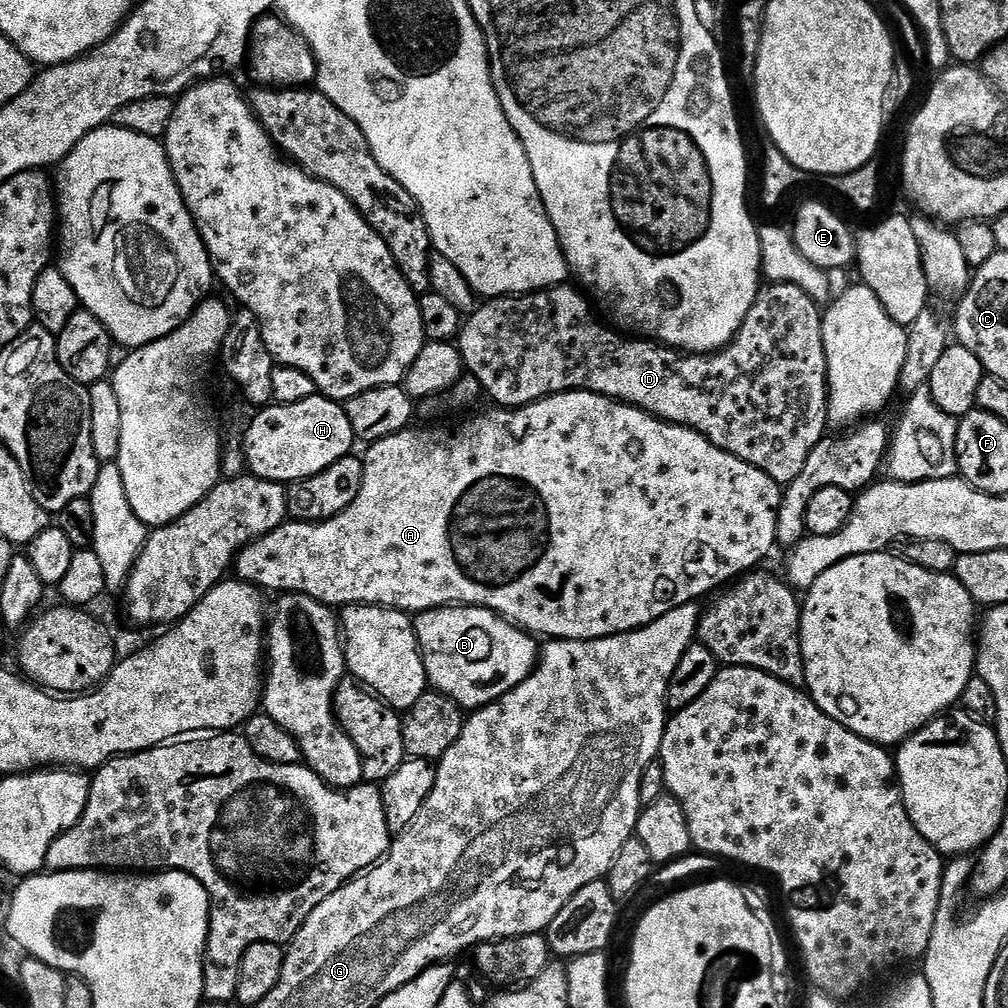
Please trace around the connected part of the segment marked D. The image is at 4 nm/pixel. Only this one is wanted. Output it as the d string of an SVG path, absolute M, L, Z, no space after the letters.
M769 283L761 287L748 312L745 314L741 326L736 331L734 339L724 348L711 354L685 354L683 351L661 344L651 338L633 338L628 334L621 334L615 327L607 323L599 324L592 317L588 309L589 301L579 296L569 286L542 288L538 292L526 292L519 296L497 296L481 303L463 321L458 333L458 347L460 356L464 359L467 375L473 376L479 382L481 389L493 400L493 405L502 408L521 408L526 404L533 404L544 396L557 396L559 392L593 392L599 396L609 396L611 400L621 400L623 404L632 404L656 416L659 420L666 420L670 424L682 424L686 428L693 428L702 433L714 446L742 458L742 462L750 462L758 470L762 470L772 480L781 486L786 486L798 474L802 474L802 466L806 466L806 458L810 458L810 450L823 440L829 431L828 422L828 367L826 366L825 350L822 346L822 319L821 309L815 300L796 285L783 283Z

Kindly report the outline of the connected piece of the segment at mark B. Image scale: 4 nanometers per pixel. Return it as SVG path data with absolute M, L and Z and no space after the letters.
M445 606L443 608L432 608L428 612L421 612L415 617L416 641L420 643L420 653L424 659L426 666L426 674L428 675L428 683L437 692L441 692L444 696L450 697L455 704L459 704L465 710L475 710L484 708L488 704L495 704L497 700L501 700L514 686L518 686L528 675L535 669L538 663L538 644L535 639L524 629L511 624L509 620L505 620L503 616L497 612L491 612L488 608L474 608L471 606Z

